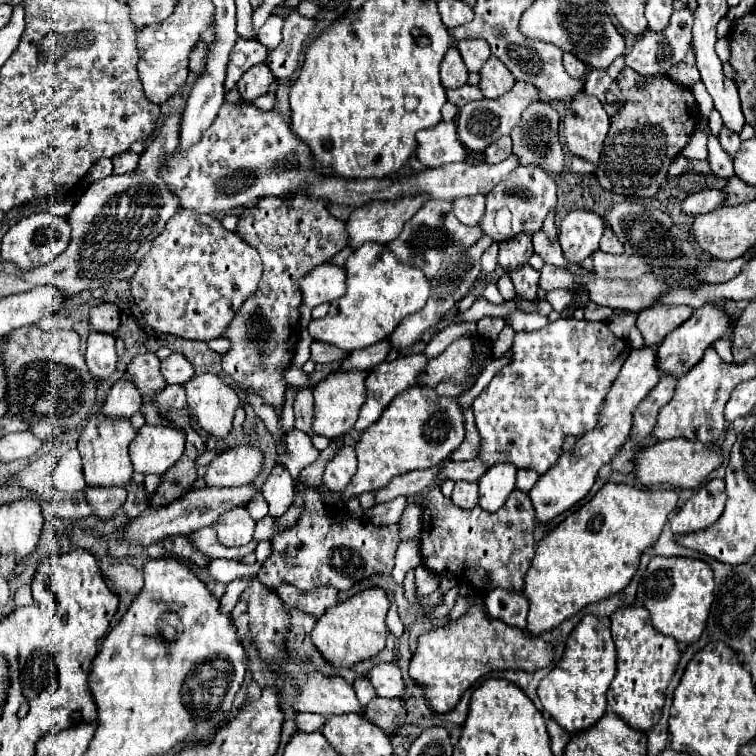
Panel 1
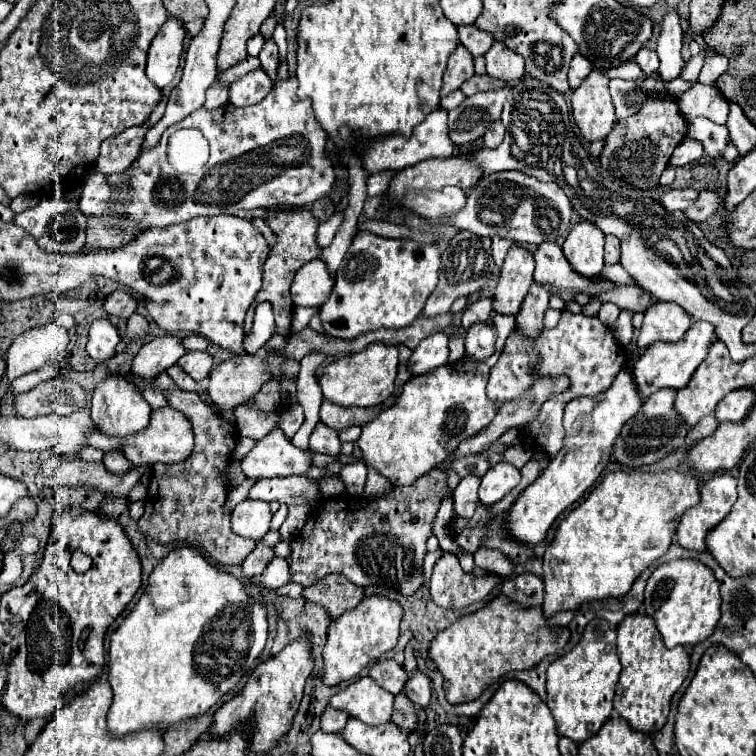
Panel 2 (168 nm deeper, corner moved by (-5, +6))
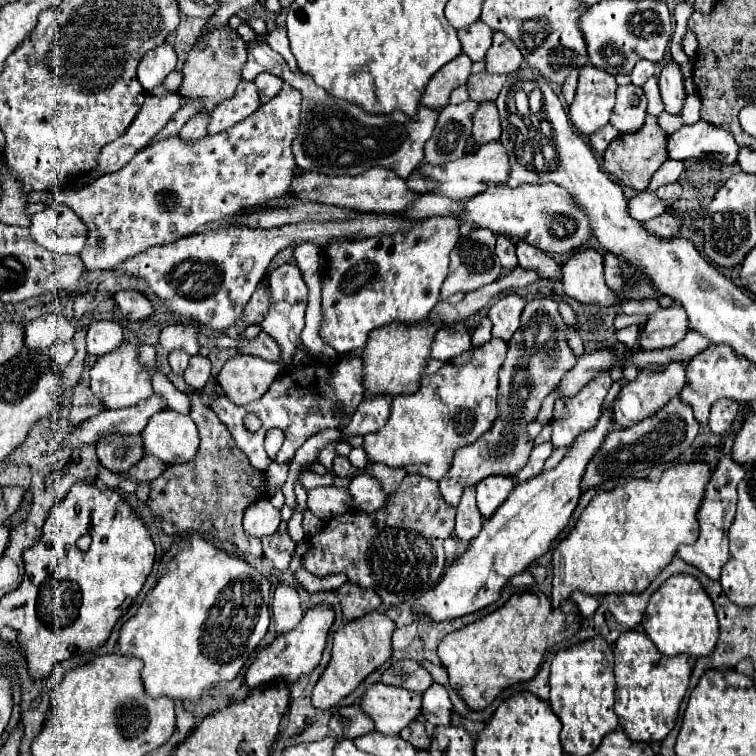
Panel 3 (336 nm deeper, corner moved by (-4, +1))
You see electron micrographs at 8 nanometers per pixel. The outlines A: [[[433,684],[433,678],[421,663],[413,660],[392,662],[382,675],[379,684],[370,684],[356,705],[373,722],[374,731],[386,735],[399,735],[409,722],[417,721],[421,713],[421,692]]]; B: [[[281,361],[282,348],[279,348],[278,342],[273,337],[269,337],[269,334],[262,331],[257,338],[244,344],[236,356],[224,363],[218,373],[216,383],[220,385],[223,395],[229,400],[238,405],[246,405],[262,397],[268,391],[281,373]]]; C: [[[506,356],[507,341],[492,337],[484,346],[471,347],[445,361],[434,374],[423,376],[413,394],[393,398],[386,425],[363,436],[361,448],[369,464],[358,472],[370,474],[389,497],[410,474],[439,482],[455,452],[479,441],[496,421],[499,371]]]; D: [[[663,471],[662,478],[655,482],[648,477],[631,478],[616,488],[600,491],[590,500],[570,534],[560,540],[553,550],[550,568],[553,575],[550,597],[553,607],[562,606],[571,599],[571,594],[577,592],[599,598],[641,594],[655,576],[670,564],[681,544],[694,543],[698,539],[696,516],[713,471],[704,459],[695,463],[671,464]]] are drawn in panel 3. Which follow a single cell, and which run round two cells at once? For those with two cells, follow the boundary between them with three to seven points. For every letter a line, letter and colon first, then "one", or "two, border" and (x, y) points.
A: two, border (380, 683), (396, 685), (420, 694)
B: two, border (238, 352), (252, 354), (279, 363)
C: two, border (369, 463), (375, 462), (392, 468), (401, 468), (407, 474)
D: one

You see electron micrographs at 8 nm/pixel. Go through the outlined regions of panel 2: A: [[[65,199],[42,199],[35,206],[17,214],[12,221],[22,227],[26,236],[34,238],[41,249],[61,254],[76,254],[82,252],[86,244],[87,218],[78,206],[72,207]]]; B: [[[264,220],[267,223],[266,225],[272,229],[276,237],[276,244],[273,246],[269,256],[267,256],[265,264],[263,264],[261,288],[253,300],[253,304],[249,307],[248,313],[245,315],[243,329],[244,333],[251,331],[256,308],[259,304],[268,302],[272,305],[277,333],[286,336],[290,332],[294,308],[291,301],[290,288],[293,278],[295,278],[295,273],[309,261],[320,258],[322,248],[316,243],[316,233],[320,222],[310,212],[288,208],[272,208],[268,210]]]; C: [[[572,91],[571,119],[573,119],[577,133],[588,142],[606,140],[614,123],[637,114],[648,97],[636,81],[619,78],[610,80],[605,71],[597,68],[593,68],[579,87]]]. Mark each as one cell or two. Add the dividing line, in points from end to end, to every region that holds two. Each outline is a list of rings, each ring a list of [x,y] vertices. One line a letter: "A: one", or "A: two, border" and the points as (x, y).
A: one
B: one
C: two, border (610, 80), (607, 86), (614, 115), (617, 119)

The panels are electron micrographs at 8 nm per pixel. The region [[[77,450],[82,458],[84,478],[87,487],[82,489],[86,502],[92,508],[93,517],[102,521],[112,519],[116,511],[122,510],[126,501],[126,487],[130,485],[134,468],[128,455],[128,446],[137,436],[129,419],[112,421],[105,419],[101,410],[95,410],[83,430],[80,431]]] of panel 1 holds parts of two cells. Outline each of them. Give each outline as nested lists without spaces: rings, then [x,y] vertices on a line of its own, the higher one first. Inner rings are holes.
[[[95,410],[83,430],[80,431],[77,450],[82,458],[84,478],[88,487],[123,487],[130,485],[134,468],[128,455],[128,446],[137,436],[129,419],[112,421],[105,419],[101,410]]]
[[[84,487],[81,493],[84,494],[86,502],[92,508],[93,517],[102,521],[112,519],[116,511],[122,510],[126,501],[126,489],[123,487]]]

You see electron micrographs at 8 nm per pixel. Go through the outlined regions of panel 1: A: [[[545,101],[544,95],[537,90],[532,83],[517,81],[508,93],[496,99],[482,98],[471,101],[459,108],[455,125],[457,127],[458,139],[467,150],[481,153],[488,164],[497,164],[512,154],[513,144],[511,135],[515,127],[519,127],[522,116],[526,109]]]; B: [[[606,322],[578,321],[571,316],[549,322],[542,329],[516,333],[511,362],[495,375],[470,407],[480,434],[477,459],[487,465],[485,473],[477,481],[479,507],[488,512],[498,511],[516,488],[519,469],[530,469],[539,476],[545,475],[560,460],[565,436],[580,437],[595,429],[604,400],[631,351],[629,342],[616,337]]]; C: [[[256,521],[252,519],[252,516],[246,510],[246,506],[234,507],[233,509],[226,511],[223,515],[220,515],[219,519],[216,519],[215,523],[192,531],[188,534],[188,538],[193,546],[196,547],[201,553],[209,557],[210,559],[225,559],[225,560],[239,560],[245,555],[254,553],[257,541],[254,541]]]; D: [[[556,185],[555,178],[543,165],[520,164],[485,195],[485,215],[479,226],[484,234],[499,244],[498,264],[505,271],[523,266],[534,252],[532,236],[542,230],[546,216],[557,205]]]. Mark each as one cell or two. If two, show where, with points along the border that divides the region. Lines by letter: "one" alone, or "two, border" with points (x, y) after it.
A: two, border (510, 136), (505, 135), (497, 138), (481, 153)
B: two, border (487, 466), (496, 462), (509, 461), (518, 470)
C: two, border (211, 525), (217, 539), (225, 546), (237, 547), (245, 545), (252, 538)
D: two, border (532, 234), (526, 232), (519, 233), (499, 244)

